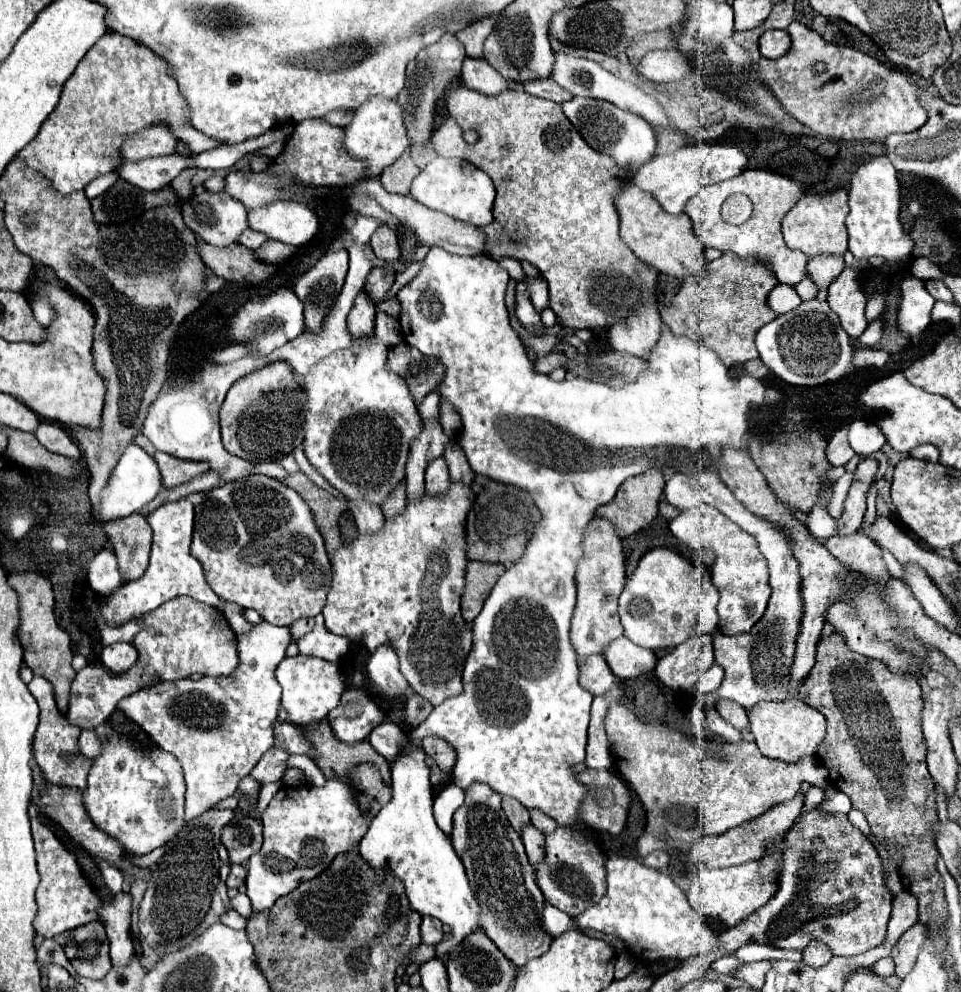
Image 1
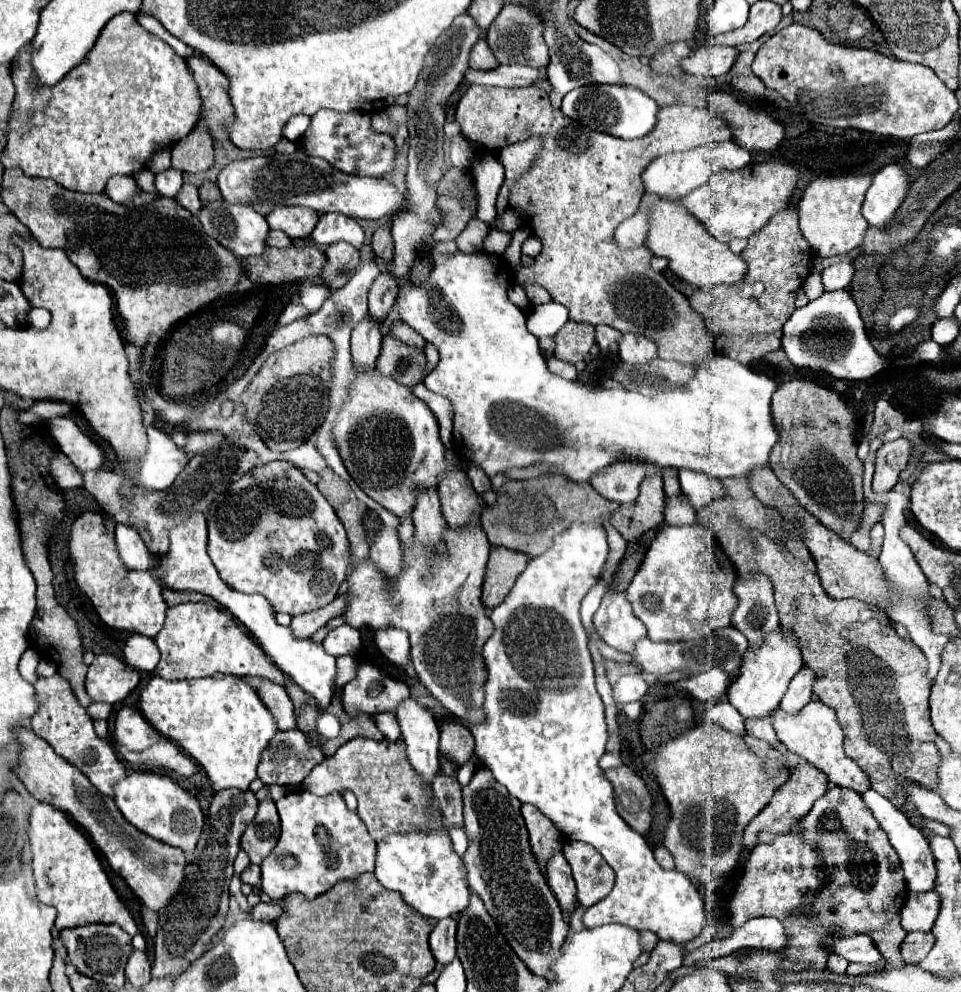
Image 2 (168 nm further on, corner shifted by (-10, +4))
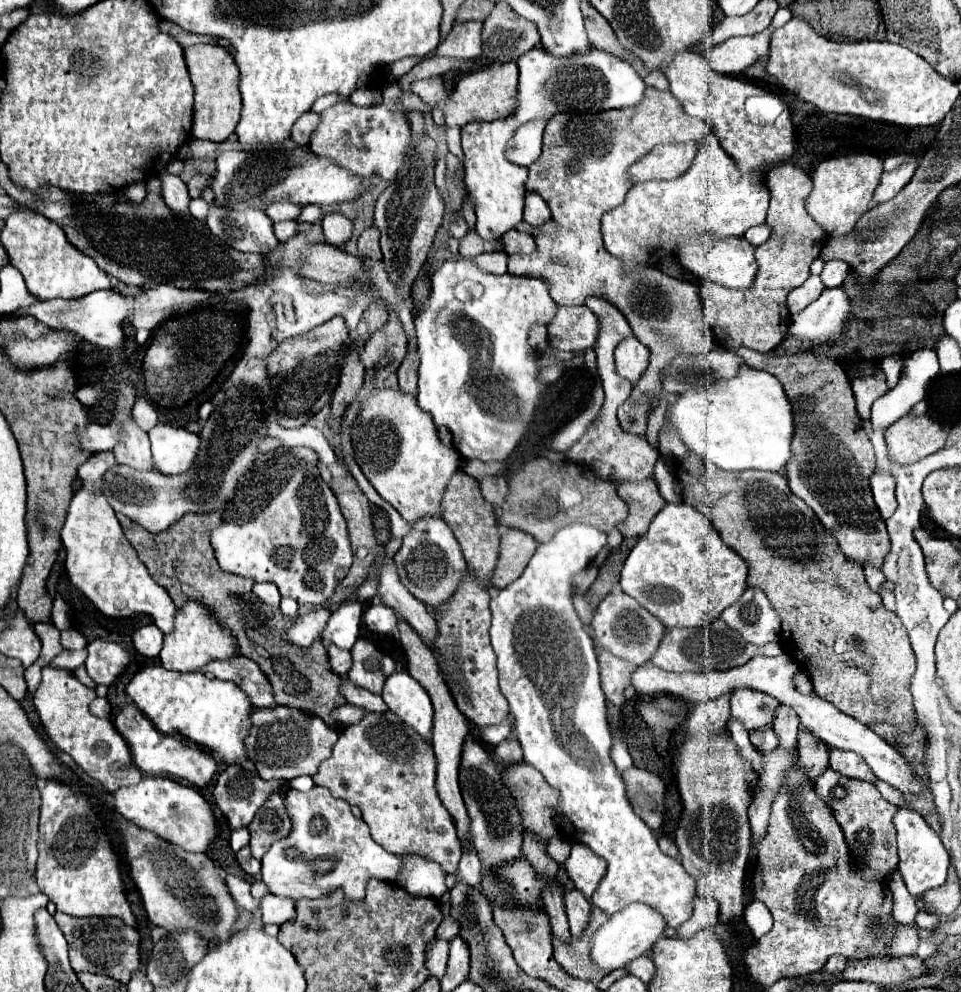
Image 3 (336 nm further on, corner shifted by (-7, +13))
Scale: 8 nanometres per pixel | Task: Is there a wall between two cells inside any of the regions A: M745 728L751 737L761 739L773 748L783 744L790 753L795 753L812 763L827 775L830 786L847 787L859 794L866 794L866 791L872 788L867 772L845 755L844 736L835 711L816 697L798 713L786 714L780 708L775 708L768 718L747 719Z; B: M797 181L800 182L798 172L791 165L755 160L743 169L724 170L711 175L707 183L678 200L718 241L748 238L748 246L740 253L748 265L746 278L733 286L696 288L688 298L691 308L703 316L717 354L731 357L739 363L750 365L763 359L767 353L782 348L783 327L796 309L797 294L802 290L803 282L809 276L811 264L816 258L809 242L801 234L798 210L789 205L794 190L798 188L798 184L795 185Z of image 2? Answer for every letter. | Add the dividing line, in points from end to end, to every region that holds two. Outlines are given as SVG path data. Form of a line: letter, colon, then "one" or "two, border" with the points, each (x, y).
A: two, border (769, 716), (774, 730), (780, 744)
B: two, border (788, 204), (761, 228), (747, 237)

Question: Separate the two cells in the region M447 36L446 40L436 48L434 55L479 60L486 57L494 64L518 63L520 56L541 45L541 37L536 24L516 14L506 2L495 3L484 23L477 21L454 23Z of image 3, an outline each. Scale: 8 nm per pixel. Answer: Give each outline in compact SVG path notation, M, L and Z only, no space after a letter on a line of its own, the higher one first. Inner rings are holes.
M506 2L495 3L492 12L484 20L481 40L483 44L482 58L486 57L494 64L505 62L518 63L520 56L541 45L541 37L536 24L516 14Z
M482 22L454 23L446 40L434 51L436 56L482 60Z

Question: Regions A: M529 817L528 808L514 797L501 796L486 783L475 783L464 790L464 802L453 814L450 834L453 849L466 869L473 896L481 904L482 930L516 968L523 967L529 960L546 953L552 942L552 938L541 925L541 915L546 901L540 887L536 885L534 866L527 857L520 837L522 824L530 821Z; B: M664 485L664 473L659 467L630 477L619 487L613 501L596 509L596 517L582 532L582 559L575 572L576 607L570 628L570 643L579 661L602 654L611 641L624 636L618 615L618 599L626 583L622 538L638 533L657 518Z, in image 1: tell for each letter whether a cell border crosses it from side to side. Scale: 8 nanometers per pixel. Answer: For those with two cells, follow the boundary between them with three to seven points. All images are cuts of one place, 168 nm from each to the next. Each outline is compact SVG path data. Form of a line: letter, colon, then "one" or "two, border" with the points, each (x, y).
A: two, border (502, 796), (500, 802), (502, 811), (507, 820), (519, 832)
B: two, border (596, 516), (606, 518), (622, 537)

